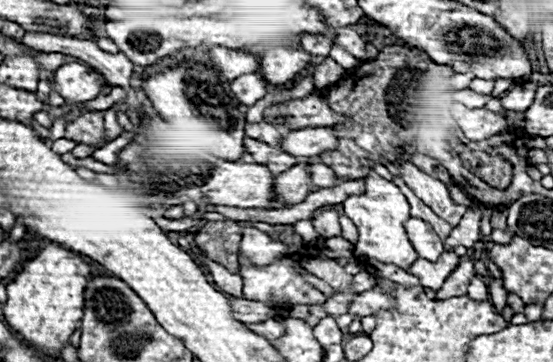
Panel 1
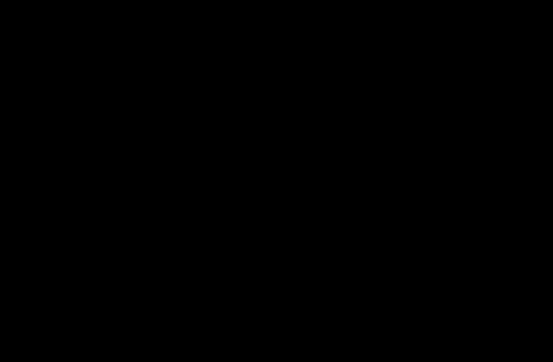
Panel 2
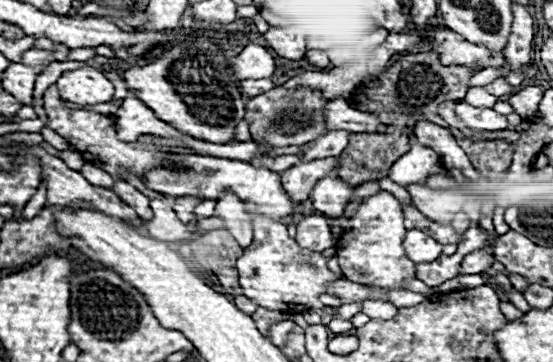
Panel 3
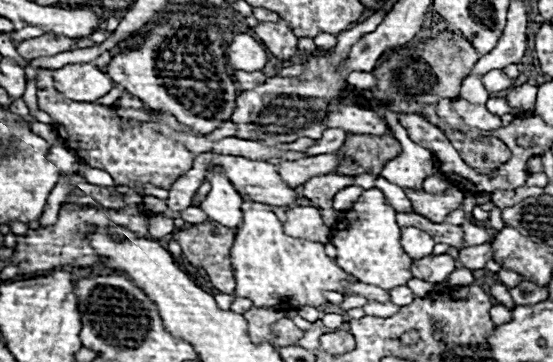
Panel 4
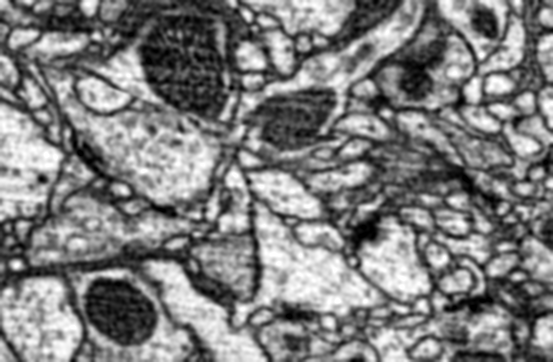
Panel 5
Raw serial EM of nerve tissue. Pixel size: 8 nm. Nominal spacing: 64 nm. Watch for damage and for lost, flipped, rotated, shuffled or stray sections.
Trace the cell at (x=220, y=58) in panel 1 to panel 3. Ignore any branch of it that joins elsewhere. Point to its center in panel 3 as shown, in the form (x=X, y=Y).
(x=255, y=63)

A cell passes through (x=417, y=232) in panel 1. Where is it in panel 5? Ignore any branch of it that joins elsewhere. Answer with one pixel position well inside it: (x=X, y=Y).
(x=437, y=257)

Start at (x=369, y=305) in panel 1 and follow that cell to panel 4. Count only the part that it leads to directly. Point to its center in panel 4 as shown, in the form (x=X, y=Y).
(x=373, y=307)

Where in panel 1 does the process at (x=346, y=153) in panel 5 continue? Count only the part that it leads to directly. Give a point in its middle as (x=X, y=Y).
(x=304, y=142)

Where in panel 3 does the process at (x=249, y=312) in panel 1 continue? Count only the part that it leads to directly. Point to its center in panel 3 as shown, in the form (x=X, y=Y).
(x=264, y=318)

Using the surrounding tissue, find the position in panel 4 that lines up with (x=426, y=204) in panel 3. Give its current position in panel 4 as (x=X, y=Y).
(x=418, y=199)

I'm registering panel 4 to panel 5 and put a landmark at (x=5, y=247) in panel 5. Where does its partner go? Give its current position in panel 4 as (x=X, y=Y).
(x=3, y=251)

